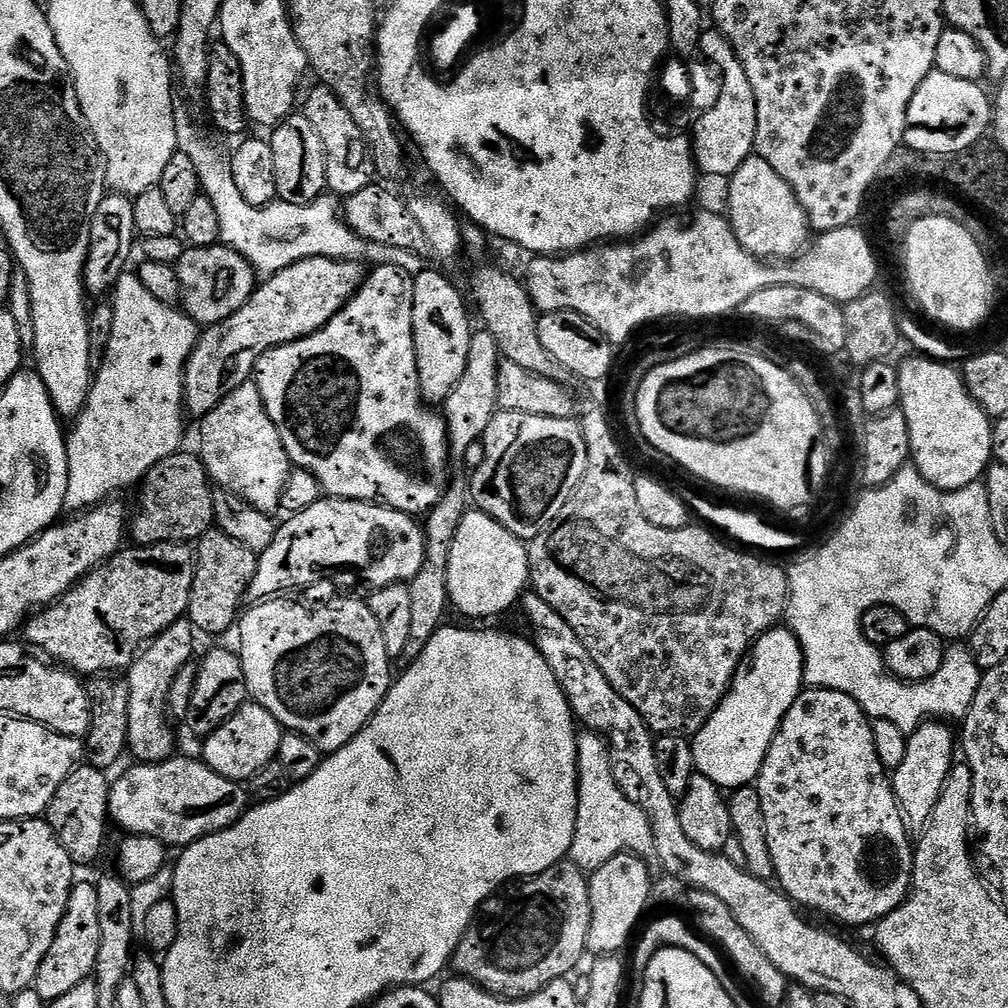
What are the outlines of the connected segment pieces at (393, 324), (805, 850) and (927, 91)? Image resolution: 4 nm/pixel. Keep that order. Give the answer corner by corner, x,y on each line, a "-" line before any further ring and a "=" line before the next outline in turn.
396,266
373,267
365,275
363,284
353,294
347,306
322,330
301,340
278,346
274,350
266,350
266,354
262,354
256,363
254,383
257,390
260,391
260,397
270,422
274,422
276,433
286,450
289,461
299,471
309,472
329,497
337,500
367,500
373,504
383,504
386,508
396,508
400,512
406,512
409,516
416,518
419,517
419,512
420,515
427,514
443,496
446,481
449,479
449,477
447,478
448,468
444,463
450,460
450,453
443,419
437,413
435,416
432,412
424,412
426,404
421,397
420,383
416,377
416,351
414,350
410,315
412,307
410,284
407,279
404,281
404,276
398,269
399,267
=
805,687
782,718
754,787
762,802
766,846
770,846
770,858
776,871
774,880
779,891
793,904
801,909
809,908
836,924
864,928
867,924
879,924
908,899
910,880
907,875
892,872
881,884
868,876
868,847
875,840
881,840
892,852
900,852
905,862
913,859
914,844
908,841
910,829
896,805
890,773
878,758
872,720
850,694
=
932,71
918,86
908,107
908,125
904,131
904,144
913,152
930,154
958,154
977,147
984,135
989,135
994,104
974,82
950,78
950,74

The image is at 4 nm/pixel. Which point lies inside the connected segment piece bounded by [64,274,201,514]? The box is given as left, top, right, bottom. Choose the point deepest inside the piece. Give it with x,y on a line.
134,416

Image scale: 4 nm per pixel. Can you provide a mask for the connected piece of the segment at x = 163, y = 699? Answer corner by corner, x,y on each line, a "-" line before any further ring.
187,619
171,624
162,634
148,641
140,655
132,661
131,668
127,669
126,683
130,690
128,752
136,755
137,761
156,764
173,755
168,691
178,670
182,670
182,666
193,659
192,636
194,629

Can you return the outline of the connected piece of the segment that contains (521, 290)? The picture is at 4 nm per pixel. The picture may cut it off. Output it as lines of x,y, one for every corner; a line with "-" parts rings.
480,268
472,276
472,300
474,308
476,303
476,308
484,319
483,327
494,338
503,359
522,366
522,370
536,372
539,376
552,378
557,375
556,361
548,357
540,344
536,333
538,316
521,281
519,284
510,273
503,272
500,268

